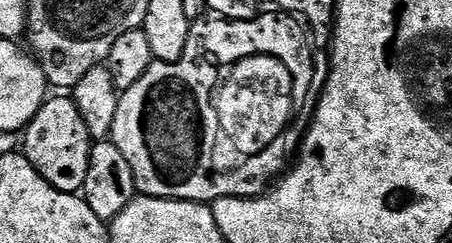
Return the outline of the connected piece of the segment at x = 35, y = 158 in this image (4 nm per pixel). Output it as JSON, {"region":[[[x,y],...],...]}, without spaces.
{"region":[[[49,97],[22,132],[22,153],[30,165],[38,169],[40,176],[54,185],[54,189],[74,195],[84,190],[93,142],[86,129],[86,121],[82,121],[82,113],[78,113],[76,102],[71,97]]]}

